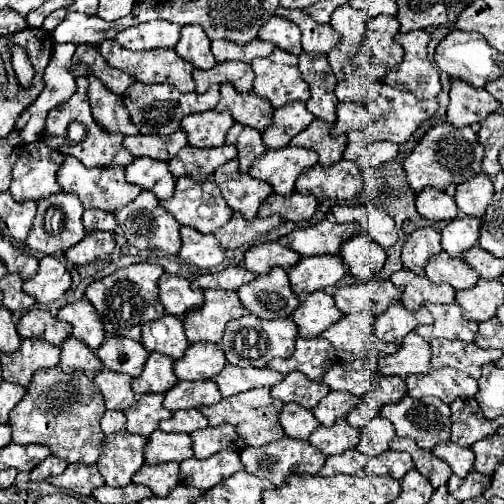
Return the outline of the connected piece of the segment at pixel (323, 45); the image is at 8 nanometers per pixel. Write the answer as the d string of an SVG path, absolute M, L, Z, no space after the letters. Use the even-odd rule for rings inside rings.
M278 8L276 14L292 20L294 24L298 24L298 28L302 30L302 48L306 52L328 54L328 50L332 50L340 42L340 34L336 30L332 30L330 24L326 24L326 26L318 24L304 10Z

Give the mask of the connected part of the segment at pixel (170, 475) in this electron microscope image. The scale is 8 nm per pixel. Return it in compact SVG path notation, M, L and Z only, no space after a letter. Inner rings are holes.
M166 462L166 464L144 464L132 478L134 484L148 486L152 494L166 496L172 488L178 486L178 462Z

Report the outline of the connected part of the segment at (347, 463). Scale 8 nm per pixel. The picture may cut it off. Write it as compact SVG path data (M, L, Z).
M350 448L338 456L328 456L326 464L320 468L320 476L334 476L334 474L360 474L368 461L366 454L360 454L360 450Z

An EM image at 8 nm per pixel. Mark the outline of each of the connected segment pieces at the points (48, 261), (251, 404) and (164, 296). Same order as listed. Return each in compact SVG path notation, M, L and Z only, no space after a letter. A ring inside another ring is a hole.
M42 256L36 276L24 280L24 292L32 294L40 304L56 302L72 286L66 266L54 256Z
M254 388L248 392L240 392L236 396L222 398L220 402L216 402L212 406L200 406L198 410L208 418L210 426L220 426L224 422L232 424L246 446L266 446L274 440L284 438L284 430L278 422L278 414L280 414L282 406L284 406L282 402L276 402L270 396L270 388Z
M164 272L158 284L160 284L160 302L164 304L168 314L184 316L188 310L194 310L204 302L204 292L200 288L192 288L192 284L186 278Z

